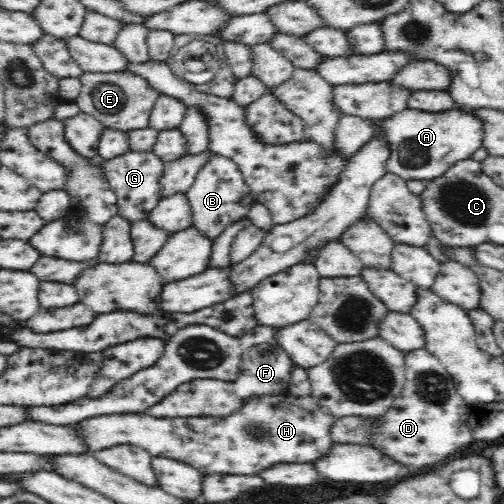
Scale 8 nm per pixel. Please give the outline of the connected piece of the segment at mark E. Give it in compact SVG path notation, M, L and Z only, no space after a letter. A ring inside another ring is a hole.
M126 70L109 73L83 72L79 79L81 90L74 102L80 111L98 119L104 128L132 131L148 127L151 110L160 94L140 75Z

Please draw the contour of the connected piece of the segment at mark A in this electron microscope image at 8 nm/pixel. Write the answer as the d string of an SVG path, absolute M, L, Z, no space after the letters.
M405 108L388 118L368 119L374 127L376 139L384 139L388 145L388 160L386 160L386 173L391 173L407 180L432 180L442 177L456 162L471 159L472 153L482 146L482 121L468 113L456 108L444 112L419 111Z

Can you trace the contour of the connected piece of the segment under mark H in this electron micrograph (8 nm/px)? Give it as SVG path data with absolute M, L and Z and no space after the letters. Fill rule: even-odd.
M286 392L252 397L239 411L224 418L203 416L166 420L148 414L108 414L88 418L88 422L80 422L76 428L90 454L116 444L134 444L148 450L152 456L188 462L202 474L258 474L274 464L312 463L328 454L334 443L330 437L334 421L335 418L318 405L316 397L311 394L296 397Z

